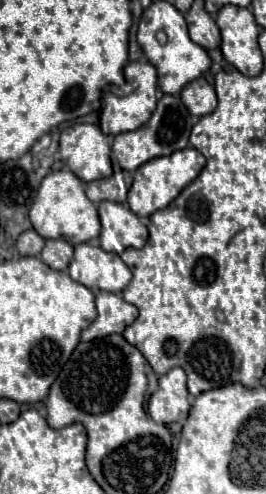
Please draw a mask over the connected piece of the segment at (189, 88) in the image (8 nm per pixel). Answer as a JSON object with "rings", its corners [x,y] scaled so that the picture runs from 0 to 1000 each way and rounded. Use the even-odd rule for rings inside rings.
{"rings":[[[748,156],[748,160],[726,160],[718,168],[703,168],[688,176],[680,204],[703,213],[703,221],[726,233],[756,237],[756,233],[778,233],[808,221],[816,192],[808,192],[801,172],[786,172],[771,156]]]}

